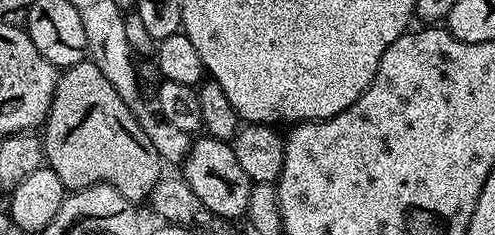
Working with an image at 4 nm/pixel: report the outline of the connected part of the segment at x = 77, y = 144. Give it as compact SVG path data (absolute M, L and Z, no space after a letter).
M89 59L61 70L40 140L45 164L56 171L60 183L67 191L87 189L89 185L111 185L120 191L120 195L124 195L124 199L139 203L149 198L156 183L164 176L162 156L156 147L152 147L152 143L148 143L148 135L144 135L137 116L131 113L130 106L124 104L120 95L116 95L116 89L112 83L108 83L108 79L104 79L100 67L96 67L96 63Z

